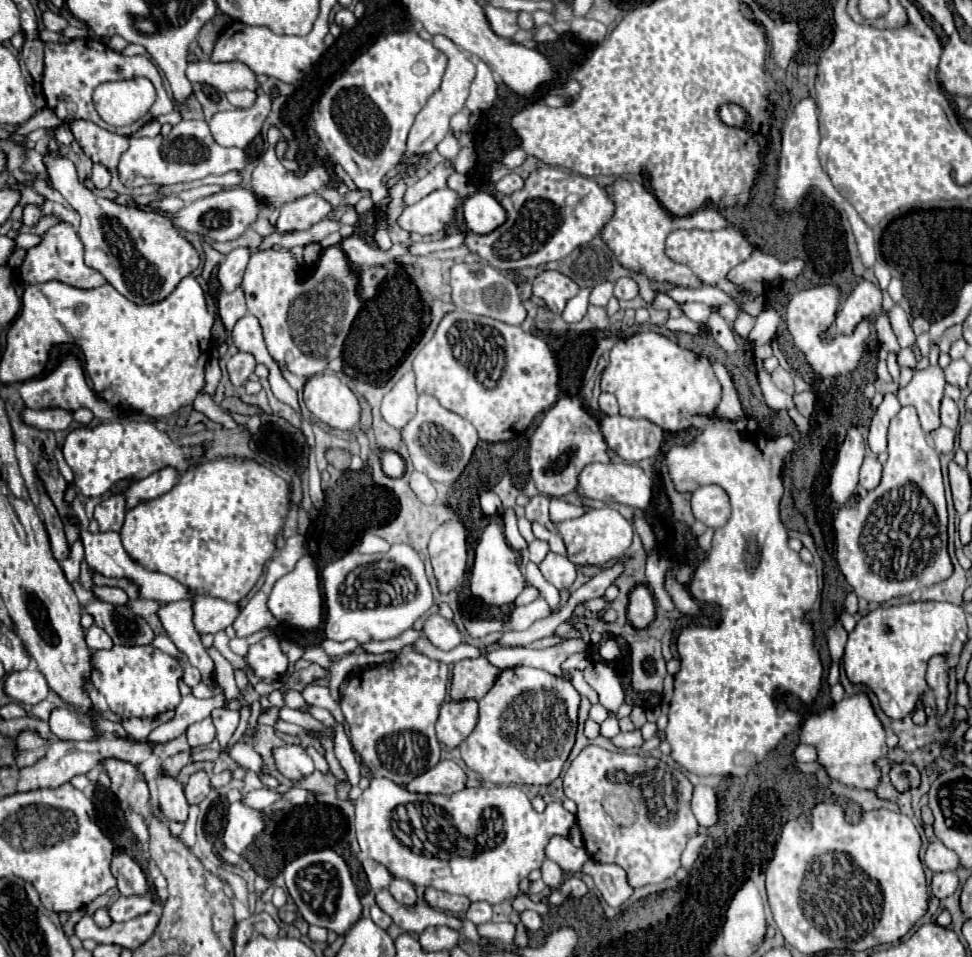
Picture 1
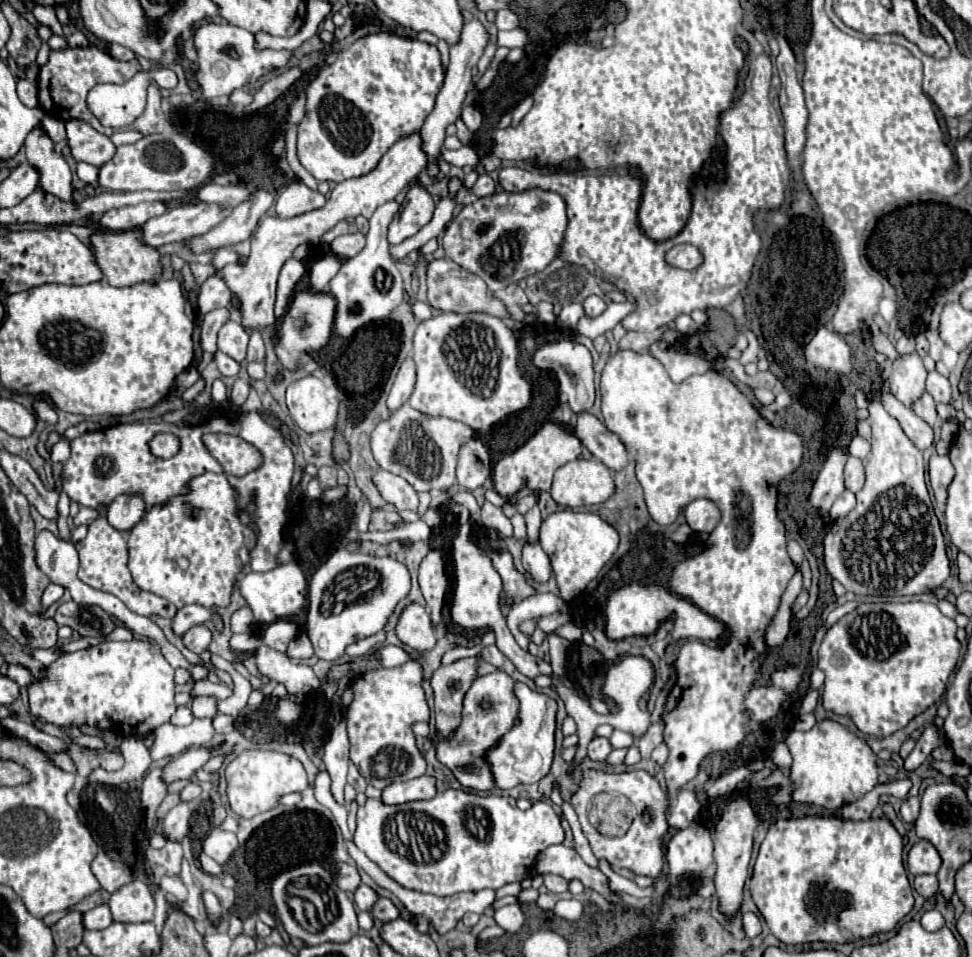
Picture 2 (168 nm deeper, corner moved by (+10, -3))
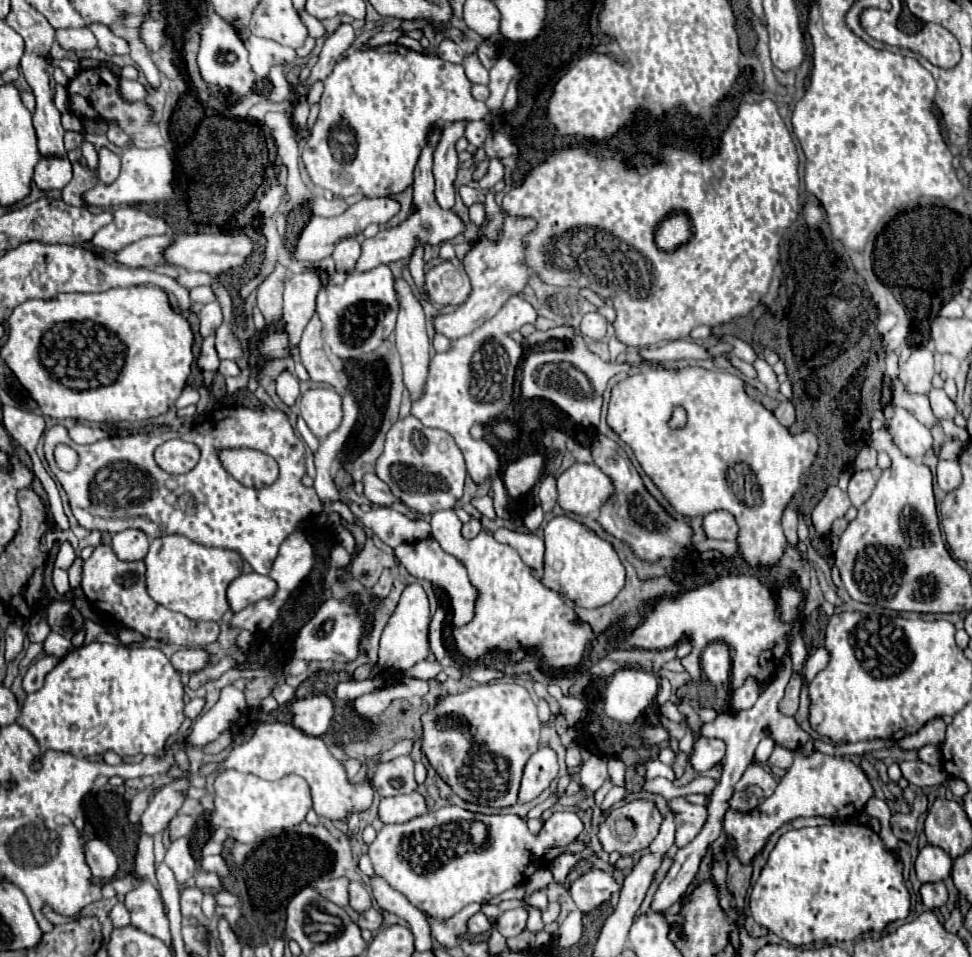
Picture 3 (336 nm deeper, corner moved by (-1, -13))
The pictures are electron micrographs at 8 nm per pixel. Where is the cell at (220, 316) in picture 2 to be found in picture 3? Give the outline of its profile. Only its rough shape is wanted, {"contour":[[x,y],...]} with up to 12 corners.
{"contour":[[213,336],[201,344],[199,370],[217,372],[219,358],[213,350]]}

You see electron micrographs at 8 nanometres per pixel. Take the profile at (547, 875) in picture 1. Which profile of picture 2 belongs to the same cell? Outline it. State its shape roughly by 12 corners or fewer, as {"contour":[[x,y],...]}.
{"contour":[[544,874],[544,886],[556,894],[568,890],[568,882],[556,874]]}

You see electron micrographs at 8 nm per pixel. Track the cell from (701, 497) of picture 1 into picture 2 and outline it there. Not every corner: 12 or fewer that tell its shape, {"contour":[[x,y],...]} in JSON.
{"contour":[[706,498],[684,508],[694,532],[710,534],[720,520],[718,506]]}

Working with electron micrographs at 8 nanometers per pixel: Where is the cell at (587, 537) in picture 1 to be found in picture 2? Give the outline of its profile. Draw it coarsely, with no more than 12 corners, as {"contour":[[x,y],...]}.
{"contour":[[562,510],[540,528],[560,594],[578,598],[618,548],[592,512]]}

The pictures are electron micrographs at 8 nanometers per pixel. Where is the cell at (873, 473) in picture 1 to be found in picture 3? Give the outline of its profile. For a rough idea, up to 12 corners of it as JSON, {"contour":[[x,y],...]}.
{"contour":[[869,470],[855,472],[847,494],[859,508],[873,492],[875,478]]}

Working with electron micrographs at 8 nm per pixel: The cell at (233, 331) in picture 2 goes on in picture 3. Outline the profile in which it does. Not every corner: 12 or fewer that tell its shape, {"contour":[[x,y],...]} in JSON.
{"contour":[[229,326],[215,332],[215,350],[221,360],[241,356],[237,336]]}

